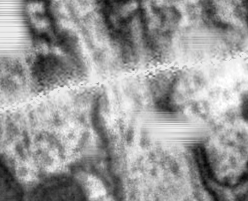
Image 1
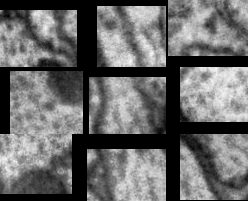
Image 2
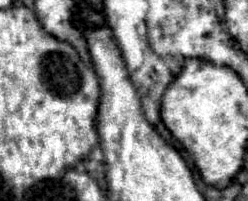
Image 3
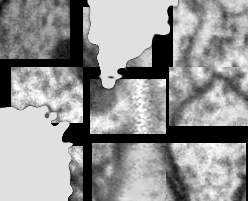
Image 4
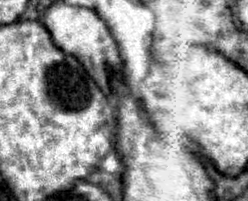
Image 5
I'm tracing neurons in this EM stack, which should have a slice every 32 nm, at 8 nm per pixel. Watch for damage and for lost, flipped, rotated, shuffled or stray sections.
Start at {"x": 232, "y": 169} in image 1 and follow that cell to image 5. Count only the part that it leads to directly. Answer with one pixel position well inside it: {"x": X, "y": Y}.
{"x": 217, "y": 102}

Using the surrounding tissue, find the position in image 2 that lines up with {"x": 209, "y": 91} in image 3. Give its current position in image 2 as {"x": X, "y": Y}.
{"x": 223, "y": 79}

